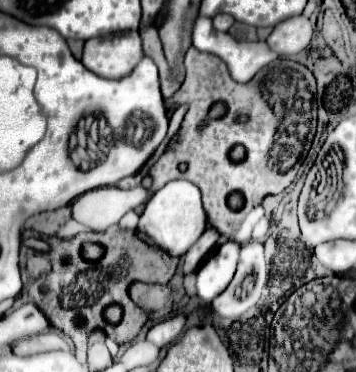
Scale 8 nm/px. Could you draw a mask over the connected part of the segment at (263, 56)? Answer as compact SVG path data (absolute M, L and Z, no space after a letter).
M213 26L207 30L207 54L221 58L231 78L241 84L249 82L263 66L277 60L277 54L273 54L265 42L237 42L229 34L213 30Z

